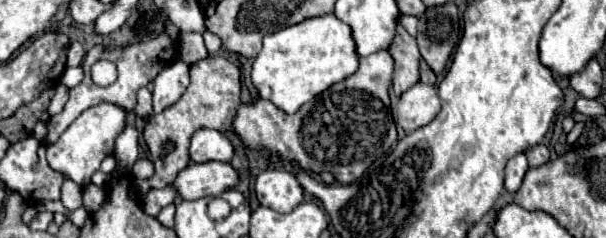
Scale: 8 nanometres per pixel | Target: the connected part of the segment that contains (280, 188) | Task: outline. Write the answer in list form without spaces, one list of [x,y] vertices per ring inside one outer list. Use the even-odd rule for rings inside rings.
[[[267,169],[255,183],[257,199],[263,207],[279,213],[291,213],[303,201],[303,189],[299,181],[285,169]]]

